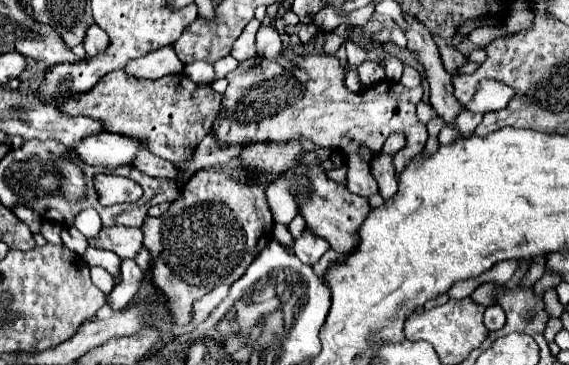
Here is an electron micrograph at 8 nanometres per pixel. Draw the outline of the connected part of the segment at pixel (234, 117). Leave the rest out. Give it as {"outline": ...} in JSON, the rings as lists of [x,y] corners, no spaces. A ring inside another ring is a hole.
{"outline":[[[284,49],[284,55],[300,65],[300,71],[288,73],[276,61],[264,57],[250,57],[242,61],[232,73],[226,75],[228,89],[224,93],[222,111],[212,127],[222,143],[264,143],[264,141],[290,141],[300,135],[310,139],[318,147],[340,149],[348,163],[348,183],[346,187],[362,197],[370,197],[378,192],[369,164],[358,157],[358,147],[366,143],[372,153],[380,153],[384,141],[392,133],[402,133],[406,145],[392,155],[396,167],[396,177],[406,169],[406,165],[424,149],[426,139],[422,139],[422,123],[416,121],[416,105],[422,101],[422,87],[406,89],[402,83],[382,81],[376,87],[362,89],[360,93],[350,93],[344,87],[344,67],[332,55],[296,55]],[[284,93],[294,93],[290,101],[284,103]]]}

